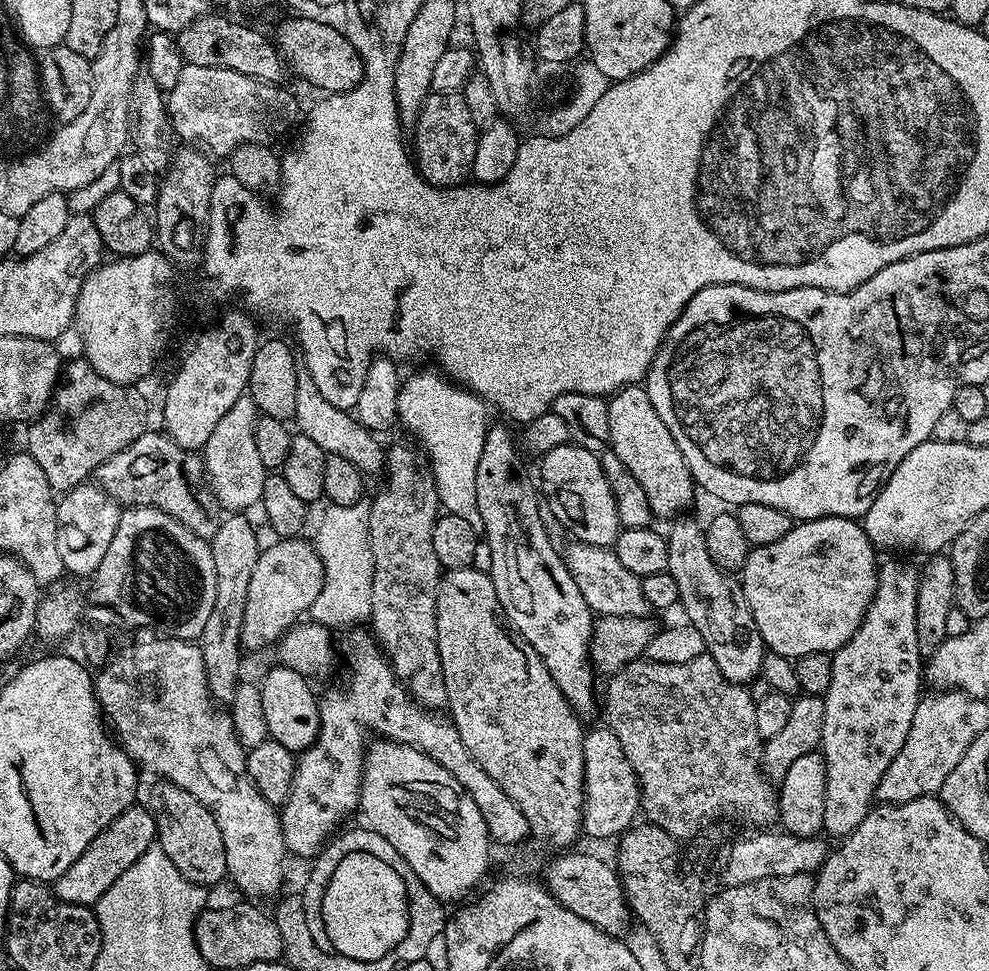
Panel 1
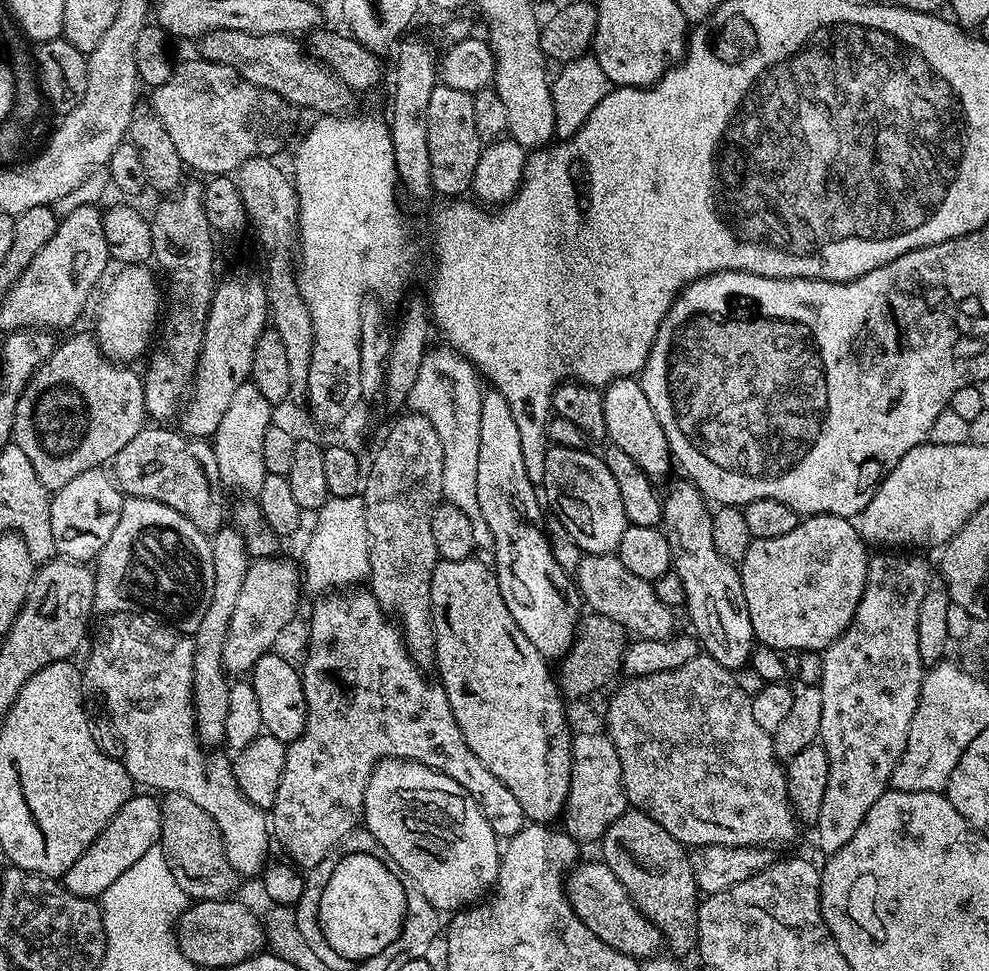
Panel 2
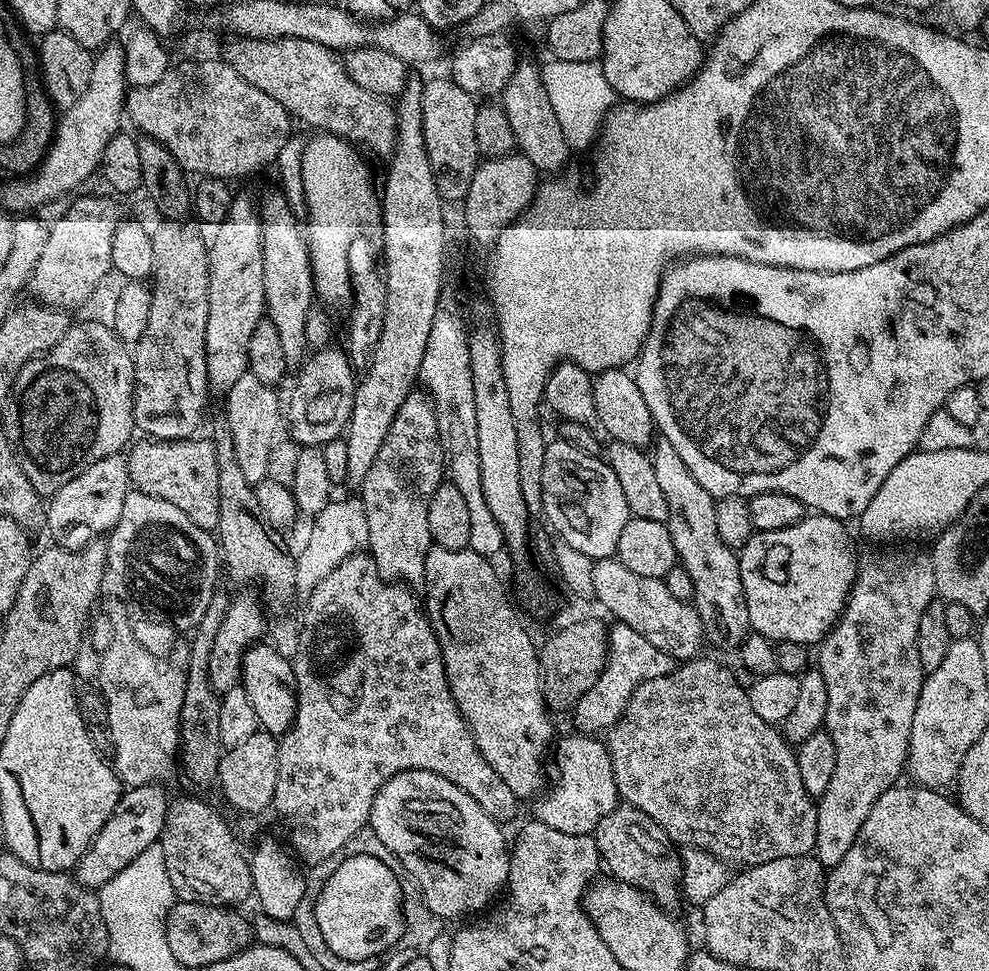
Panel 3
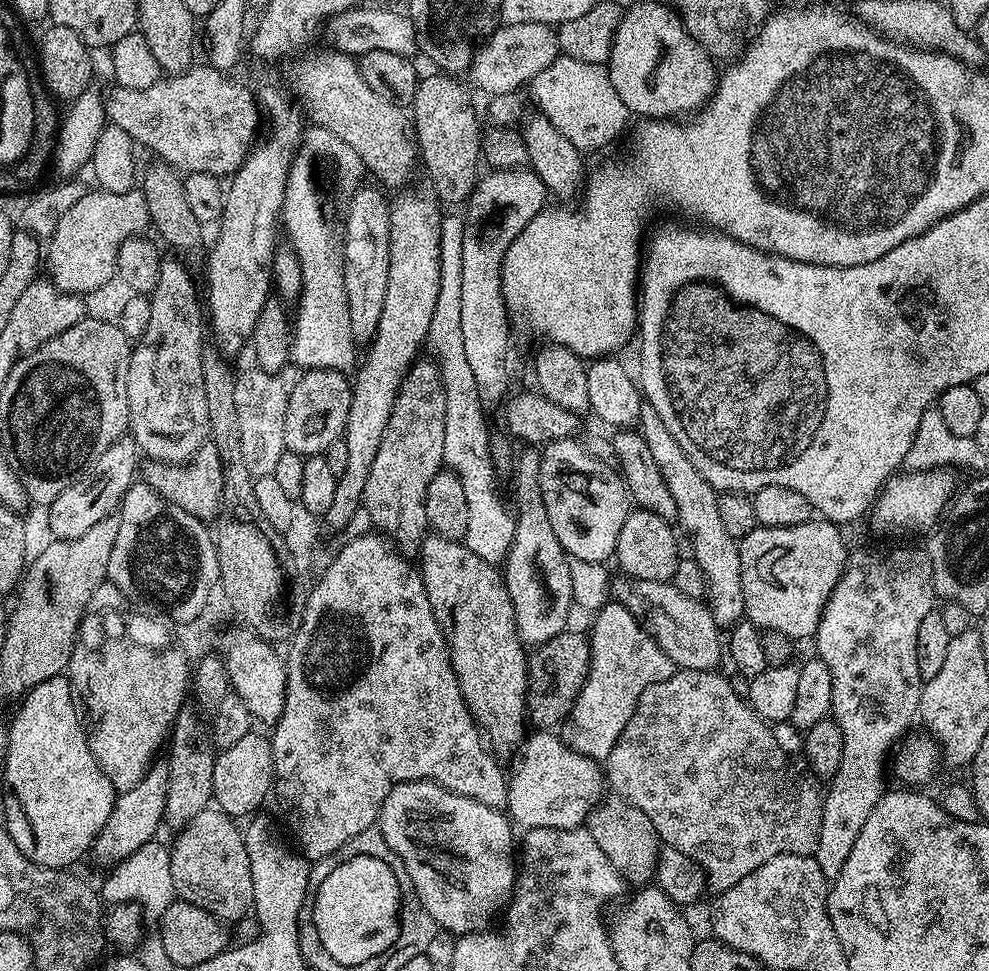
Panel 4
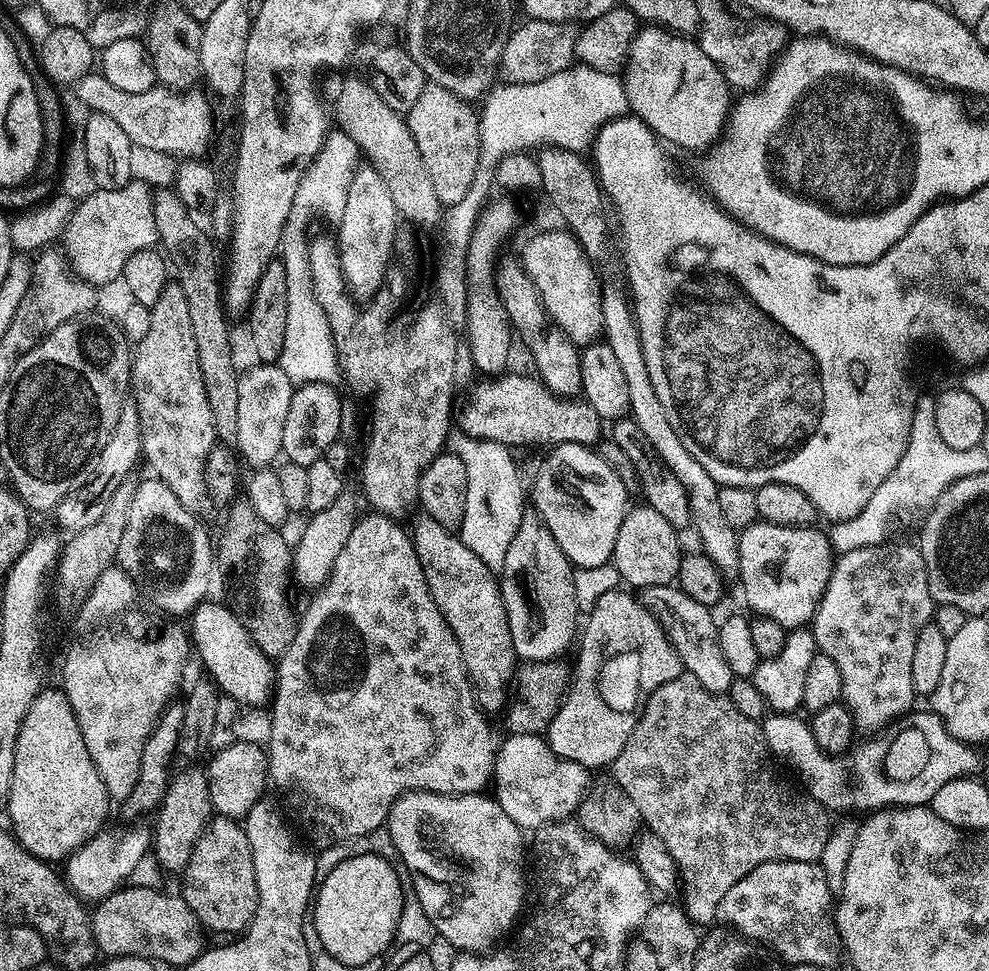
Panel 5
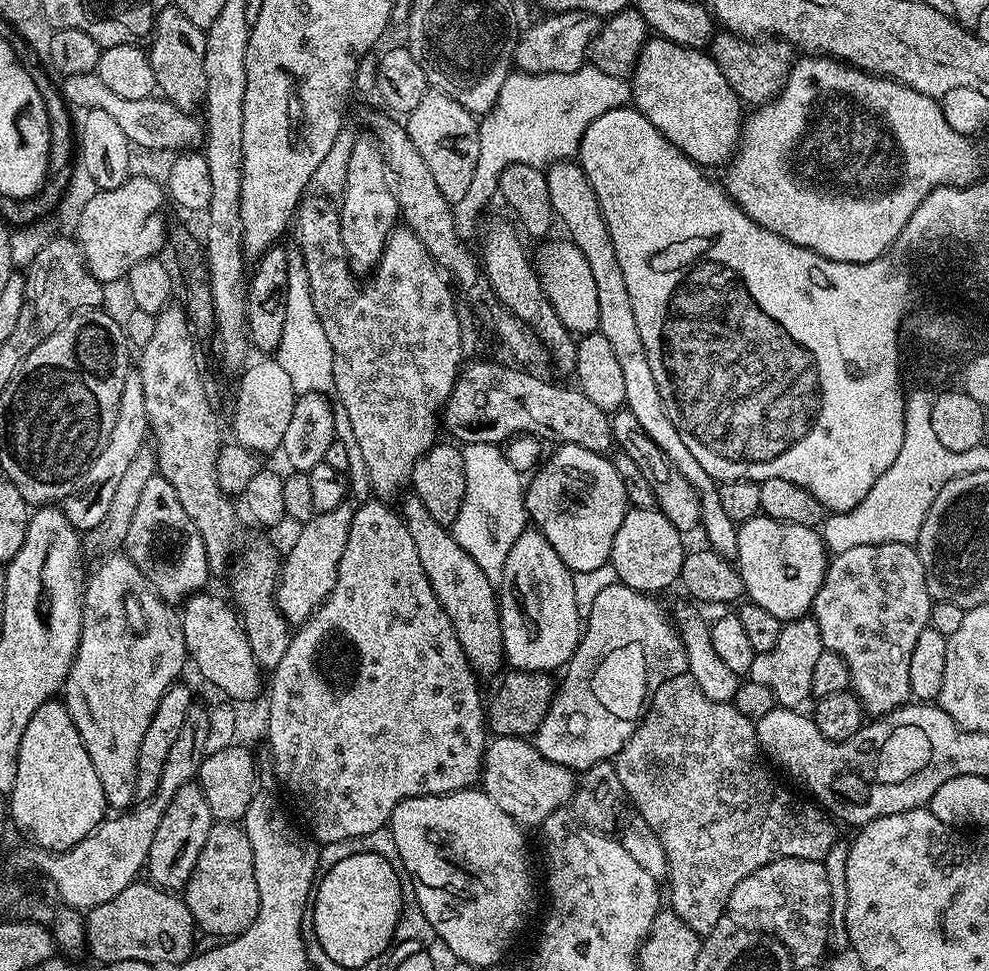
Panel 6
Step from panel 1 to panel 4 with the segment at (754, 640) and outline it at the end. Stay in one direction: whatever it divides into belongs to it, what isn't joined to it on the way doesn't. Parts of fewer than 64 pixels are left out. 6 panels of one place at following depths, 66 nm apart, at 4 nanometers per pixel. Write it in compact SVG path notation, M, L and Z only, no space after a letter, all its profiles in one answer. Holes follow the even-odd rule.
M647 402L640 405L638 431L640 437L646 442L650 455L654 457L654 462L658 462L658 470L662 470L662 478L666 480L666 486L670 486L670 494L674 497L674 506L678 506L676 520L678 524L684 527L685 534L692 539L691 559L696 560L698 566L702 566L704 577L708 583L707 608L712 612L713 620L720 630L731 630L741 620L745 619L742 566L740 565L740 545L738 541L730 534L726 534L726 529L722 527L722 521L718 514L718 493L715 488L710 486L710 482L706 482L706 478L702 478L702 474L698 474L694 462L690 462L690 458L686 458L682 446L678 446L674 434L670 434L670 430L666 430L666 422L662 422L662 418L658 418L658 410L654 410L654 406L650 406Z

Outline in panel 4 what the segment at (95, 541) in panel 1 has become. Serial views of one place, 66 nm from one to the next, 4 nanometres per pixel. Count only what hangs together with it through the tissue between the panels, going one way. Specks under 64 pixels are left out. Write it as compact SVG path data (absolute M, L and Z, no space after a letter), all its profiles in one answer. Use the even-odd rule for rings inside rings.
M125 434L102 455L95 457L87 471L73 480L70 486L66 486L66 490L62 490L62 494L58 494L52 504L47 505L48 528L53 532L51 535L57 540L73 540L86 534L86 530L92 529L96 523L102 522L102 518L113 515L119 509L126 490L137 479L136 456L136 442L131 435Z

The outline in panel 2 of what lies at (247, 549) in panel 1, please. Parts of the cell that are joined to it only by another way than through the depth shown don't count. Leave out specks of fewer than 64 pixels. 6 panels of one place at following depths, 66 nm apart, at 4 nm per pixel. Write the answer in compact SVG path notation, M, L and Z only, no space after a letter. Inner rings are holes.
M225 526L211 537L214 558L214 590L210 594L210 606L206 618L202 618L194 634L194 666L192 667L192 709L196 715L196 738L201 745L224 744L226 734L226 713L230 707L230 677L224 671L222 646L230 630L230 617L234 615L234 605L238 594L242 594L242 582L246 582L246 570L250 557L246 542L235 526Z

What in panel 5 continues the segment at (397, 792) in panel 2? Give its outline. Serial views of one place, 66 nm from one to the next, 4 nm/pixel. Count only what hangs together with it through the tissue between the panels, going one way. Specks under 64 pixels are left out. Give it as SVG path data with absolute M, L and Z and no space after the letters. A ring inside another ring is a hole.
M406 792L394 801L388 810L386 827L396 847L399 862L405 863L412 873L414 890L417 892L418 901L422 904L430 922L436 927L436 931L442 938L453 944L456 950L463 950L468 954L480 954L491 949L495 940L500 940L508 931L513 931L517 923L516 915L524 904L524 864L526 868L526 836L525 833L502 810L500 801L488 794L477 794L475 796L443 796L437 792Z

